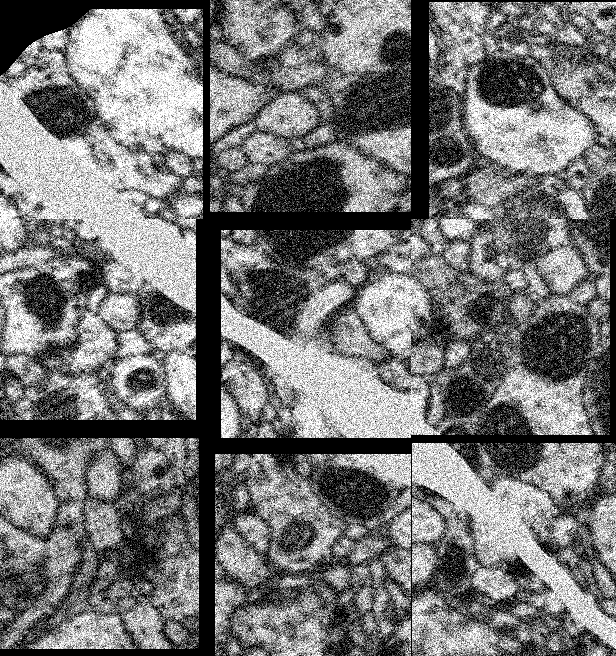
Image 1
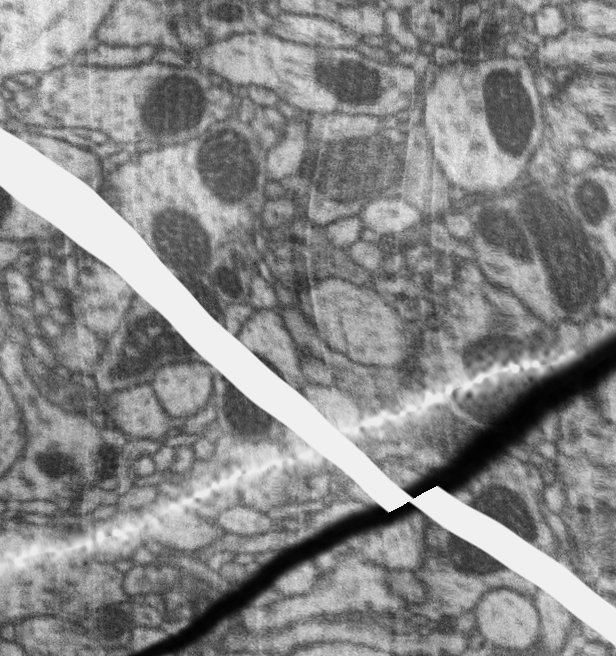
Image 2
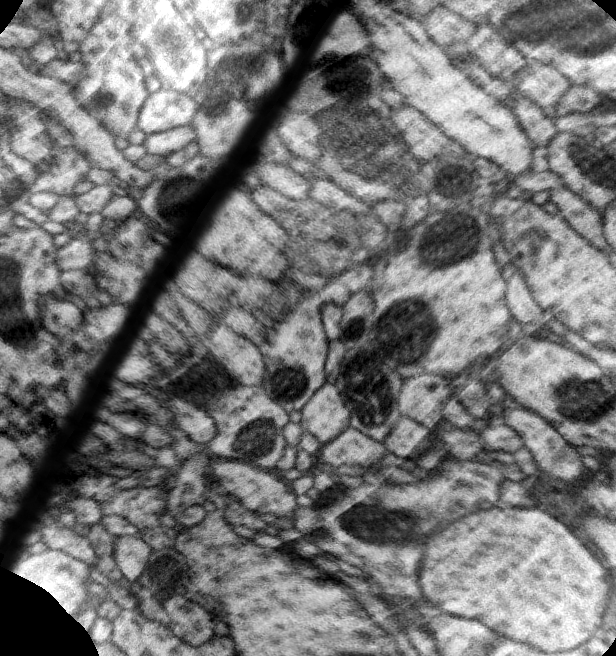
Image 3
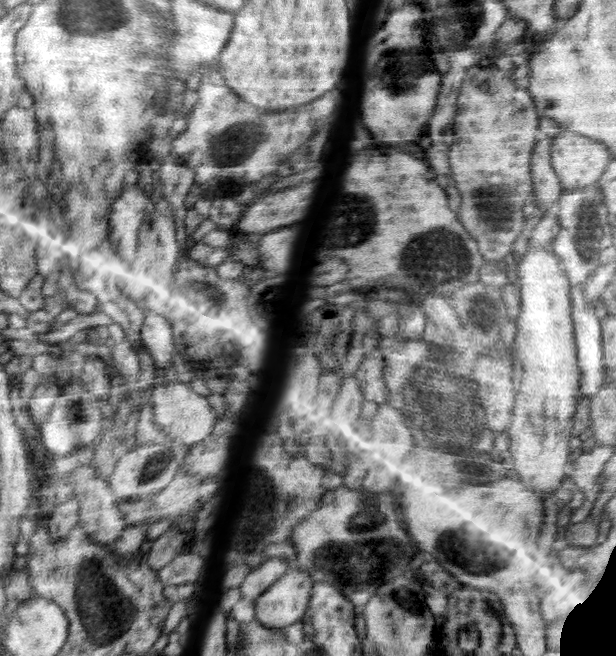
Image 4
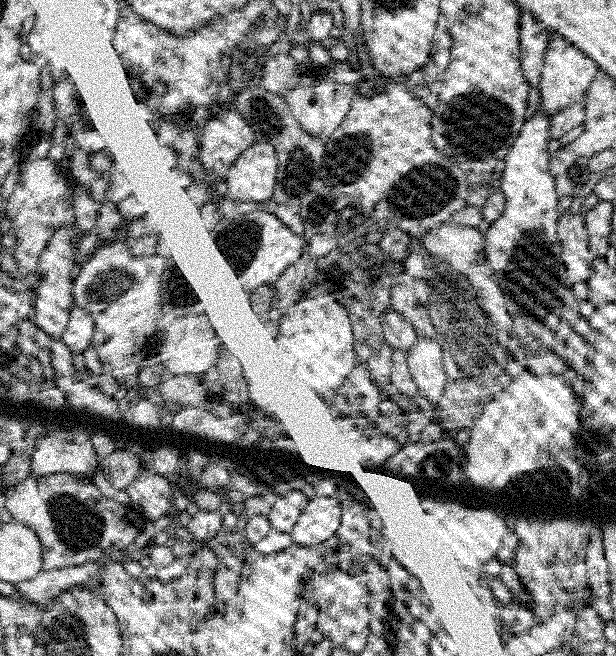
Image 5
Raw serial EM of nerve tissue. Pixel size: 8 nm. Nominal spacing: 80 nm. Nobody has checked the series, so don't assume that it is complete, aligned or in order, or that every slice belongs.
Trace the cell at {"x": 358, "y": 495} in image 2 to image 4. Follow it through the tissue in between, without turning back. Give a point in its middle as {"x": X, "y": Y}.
{"x": 209, "y": 456}

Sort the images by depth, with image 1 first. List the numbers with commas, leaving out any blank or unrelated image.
1, 5, 2, 4, 3

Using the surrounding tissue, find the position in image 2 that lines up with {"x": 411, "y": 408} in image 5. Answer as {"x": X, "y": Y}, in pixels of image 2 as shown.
{"x": 423, "y": 244}

